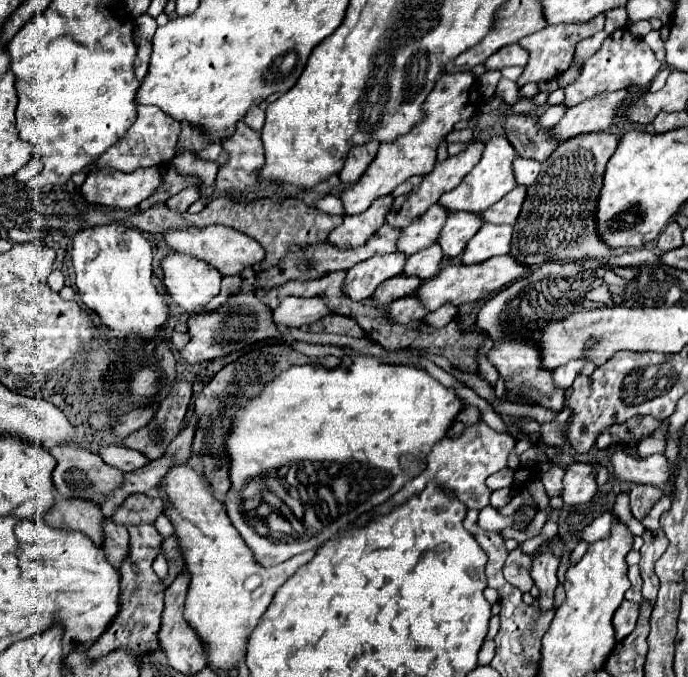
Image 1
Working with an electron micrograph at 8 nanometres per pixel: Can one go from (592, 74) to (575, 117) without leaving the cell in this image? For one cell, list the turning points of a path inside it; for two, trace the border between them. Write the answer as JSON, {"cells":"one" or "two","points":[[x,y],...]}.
{"cells":"two","points":[[566,108],[578,105],[579,103],[582,103],[583,101],[590,99],[591,97],[596,97],[599,93],[627,89]]}

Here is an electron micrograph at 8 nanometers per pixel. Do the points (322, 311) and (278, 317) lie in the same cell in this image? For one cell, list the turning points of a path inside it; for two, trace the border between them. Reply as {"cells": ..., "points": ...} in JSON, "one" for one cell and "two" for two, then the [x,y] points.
{"cells":"one","points":[[300,313]]}

